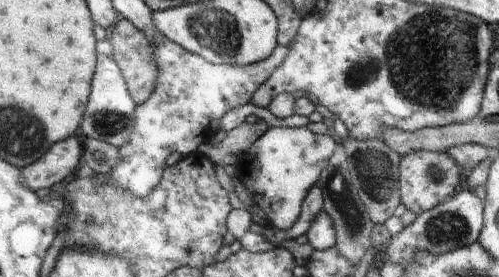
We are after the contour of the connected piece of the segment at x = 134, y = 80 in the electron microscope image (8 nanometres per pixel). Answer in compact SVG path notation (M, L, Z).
M121 20L117 26L108 30L108 41L112 46L112 56L115 64L121 69L125 84L133 102L136 105L143 104L154 93L154 82L158 81L158 62L154 60L154 51L150 42L139 32L131 22Z

